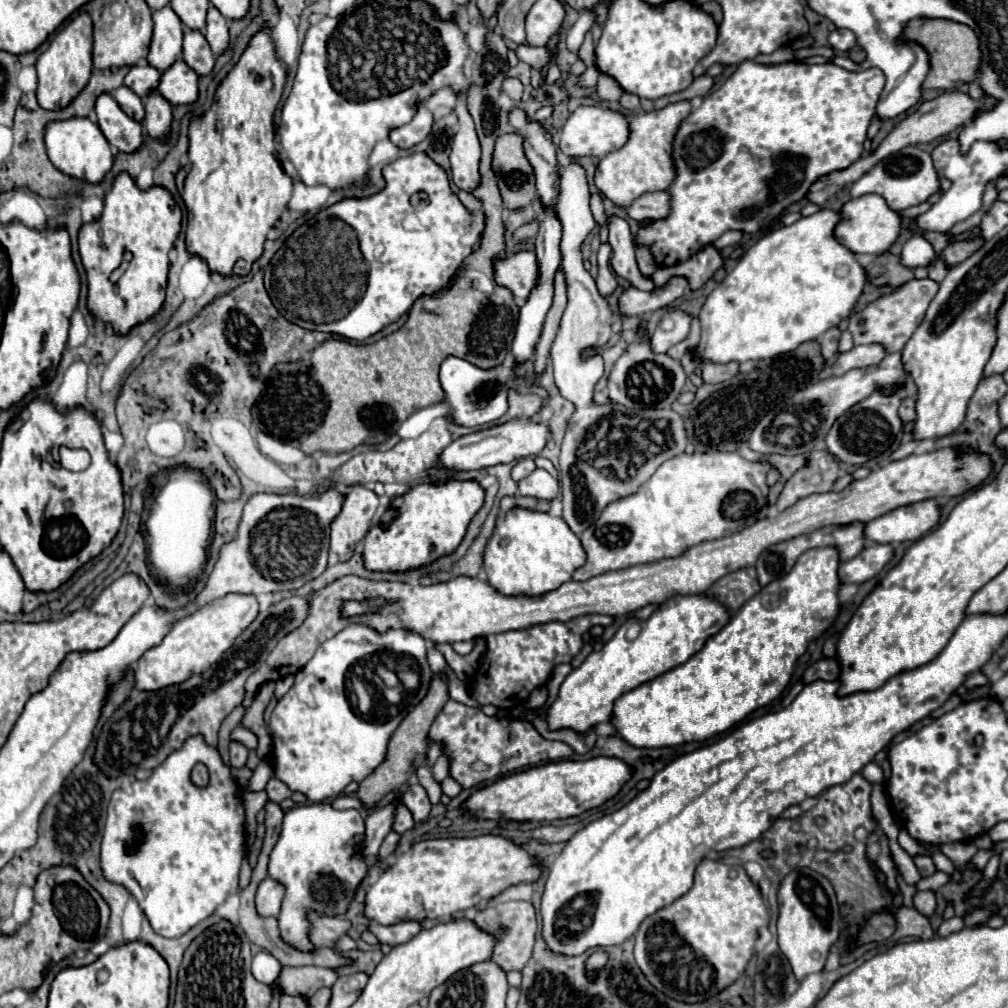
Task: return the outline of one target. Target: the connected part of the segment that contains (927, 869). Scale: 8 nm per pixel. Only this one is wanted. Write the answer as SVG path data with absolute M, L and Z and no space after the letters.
M916 856L916 858L914 858L914 862L916 862L916 866L918 866L918 870L920 870L920 876L922 876L922 878L932 876L932 874L936 872L934 862L932 862L932 858L930 858L930 856Z

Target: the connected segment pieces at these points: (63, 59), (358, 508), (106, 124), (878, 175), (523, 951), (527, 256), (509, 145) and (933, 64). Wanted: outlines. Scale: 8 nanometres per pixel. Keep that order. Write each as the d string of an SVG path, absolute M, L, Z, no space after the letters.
M82 12L76 18L72 18L72 22L68 22L56 32L46 52L40 54L36 62L38 104L46 110L58 110L70 104L78 96L78 92L88 84L88 78L92 74L90 56L92 56L92 20L86 12Z
M356 484L346 494L342 512L332 522L330 532L330 550L338 556L340 562L352 558L356 544L366 536L368 528L372 526L378 506L378 496L364 486Z
M100 94L100 96L96 98L94 110L96 110L96 114L98 114L98 126L100 126L100 130L104 132L104 136L108 138L108 142L110 142L112 146L118 146L120 152L134 152L134 150L140 148L140 144L142 144L142 128L140 128L140 124L138 124L136 120L128 118L128 116L122 112L122 108L120 108L118 102L112 98L112 94Z
M906 146L898 154L894 154L890 158L884 158L870 172L860 176L850 186L850 194L852 194L852 198L858 198L858 196L870 194L870 192L880 194L892 210L900 212L900 210L906 210L906 208L914 206L914 204L926 202L932 194L938 192L938 188L940 188L940 182L938 182L938 174L934 170L930 154L916 148L916 146Z
M492 902L492 904L488 904L486 910L476 912L474 920L480 928L490 930L490 932L498 932L500 928L506 928L506 934L502 934L498 938L498 944L494 948L494 956L492 956L494 962L498 962L506 972L522 970L526 966L526 962L532 956L532 948L534 948L534 940L536 940L536 928L538 928L536 912L534 912L534 906L530 902L504 902L504 904Z
M514 252L512 258L502 258L494 260L494 272L496 272L496 282L500 286L506 286L516 300L526 302L532 288L536 288L540 270L538 270L538 260L532 252Z
M518 132L504 134L496 140L492 170L498 180L504 208L520 210L536 198L534 170L524 156L522 136Z
M914 18L904 30L904 38L922 44L930 52L930 74L924 80L924 88L954 90L958 86L954 82L970 84L972 80L978 78L982 58L980 42L972 28L968 28L966 24L944 18Z

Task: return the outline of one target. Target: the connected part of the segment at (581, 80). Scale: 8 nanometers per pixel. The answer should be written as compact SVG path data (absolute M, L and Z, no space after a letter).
M586 68L580 76L578 76L578 86L582 88L594 88L598 82L598 70L596 68Z

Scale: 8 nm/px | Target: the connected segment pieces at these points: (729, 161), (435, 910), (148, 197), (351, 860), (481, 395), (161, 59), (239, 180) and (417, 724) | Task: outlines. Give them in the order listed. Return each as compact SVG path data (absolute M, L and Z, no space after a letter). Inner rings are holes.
M744 60L736 72L712 94L708 94L702 104L698 108L692 108L692 112L688 114L686 120L682 120L674 142L672 142L672 160L674 160L674 168L676 168L676 180L672 182L672 188L668 188L670 194L670 210L668 216L654 220L650 224L640 224L634 244L642 244L648 246L654 258L654 264L658 268L666 268L666 266L676 266L686 262L692 254L696 254L698 250L702 250L704 246L712 244L714 240L718 240L726 230L740 230L740 232L758 232L770 224L774 224L776 220L780 220L780 216L796 202L804 200L810 186L822 178L828 176L836 170L844 170L850 164L854 164L860 156L862 156L862 144L866 140L866 130L870 126L870 120L876 116L876 102L882 94L884 88L884 74L880 72L880 68L868 68L868 70L858 70L858 72L850 72L844 70L832 62L828 64L804 64L804 62L784 62L784 64L758 64L754 60Z
M502 836L422 840L396 856L396 862L382 870L380 878L368 888L364 916L378 924L444 920L456 912L478 908L480 902L492 900L508 886L534 882L540 874L542 868L528 852Z
M120 172L104 196L100 218L82 224L78 244L88 276L88 310L96 318L112 322L118 334L126 334L132 326L152 318L160 310L166 296L168 252L176 242L180 222L182 210L168 188L152 186L140 190L128 172ZM124 250L130 250L134 258L120 280L112 282L110 274L120 266Z
M328 802L298 806L286 812L282 832L270 852L268 876L286 886L282 912L278 916L282 938L300 950L312 950L308 940L306 912L344 914L348 900L354 898L356 886L366 876L368 868L360 854L354 854L354 844L364 838L364 818L358 810L336 810Z
M448 356L440 364L440 386L446 394L444 402L448 404L450 420L456 426L482 426L482 424L496 422L498 418L502 418L508 410L508 390L502 388L506 380L508 380L508 372L506 368L502 370L502 366L482 370L462 358Z
M164 6L152 14L154 18L154 36L148 52L148 64L164 72L168 66L172 66L180 54L182 54L182 22L172 12L170 6Z
M264 28L252 36L236 66L220 82L214 104L202 116L194 116L190 120L190 164L186 166L186 182L182 192L184 204L188 208L186 248L188 252L204 258L212 272L230 276L238 258L248 264L244 270L250 272L250 264L262 254L266 234L282 216L282 210L288 206L292 196L292 178L282 170L278 152L274 148L272 124L276 104L284 90L284 80L286 64L276 56L272 30Z
M434 676L430 690L426 694L426 698L402 720L402 724L396 728L396 732L392 734L392 740L388 742L388 754L384 758L384 762L366 778L360 782L356 796L360 798L362 806L366 810L372 810L388 792L402 788L406 782L412 782L416 776L416 770L424 764L426 758L426 746L428 746L428 730L434 722L434 718L438 716L438 712L444 708L448 700L448 686L440 676Z

